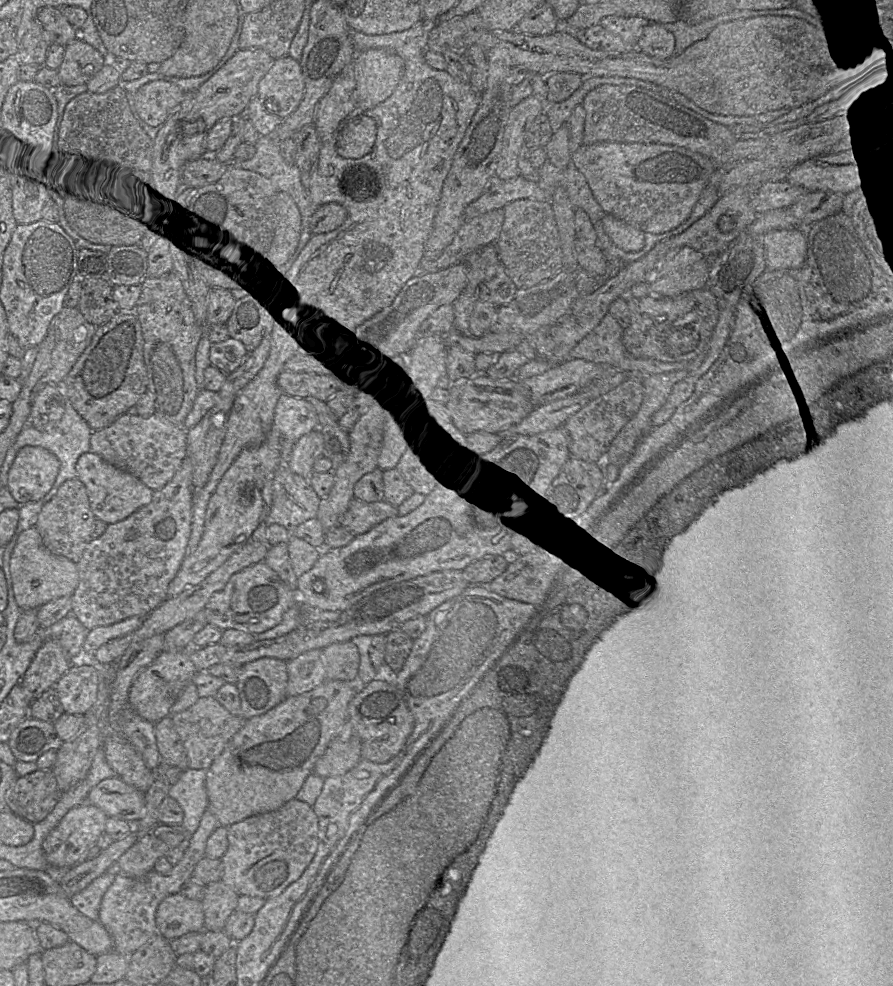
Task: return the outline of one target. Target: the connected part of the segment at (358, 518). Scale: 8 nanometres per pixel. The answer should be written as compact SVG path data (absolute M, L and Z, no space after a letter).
M353 499L341 518L340 526L347 529L354 536L358 536L397 515L397 507L383 499L376 502Z

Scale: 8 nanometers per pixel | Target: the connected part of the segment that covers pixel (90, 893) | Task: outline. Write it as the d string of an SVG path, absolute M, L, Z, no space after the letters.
M109 869L95 878L82 891L70 898L73 906L87 917L98 920L103 895L112 884L117 872L119 871L116 869Z

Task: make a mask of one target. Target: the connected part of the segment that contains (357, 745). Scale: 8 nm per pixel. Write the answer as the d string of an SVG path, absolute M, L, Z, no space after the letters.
M357 736L349 742L331 740L324 754L316 761L313 773L322 778L339 776L353 769L362 759L361 742Z

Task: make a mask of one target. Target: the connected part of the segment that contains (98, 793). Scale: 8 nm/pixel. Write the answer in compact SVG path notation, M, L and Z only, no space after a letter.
M117 776L99 782L86 802L103 810L109 818L137 823L145 816L145 793Z

